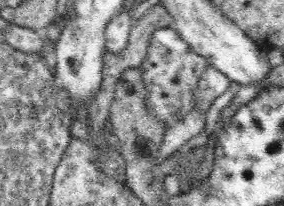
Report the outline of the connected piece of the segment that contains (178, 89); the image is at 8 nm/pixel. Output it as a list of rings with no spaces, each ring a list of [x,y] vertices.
[[[173,25],[156,29],[149,42],[145,63],[141,66],[149,112],[167,127],[173,125],[171,122],[185,118],[197,105],[195,90],[207,65],[206,60],[181,39]]]

